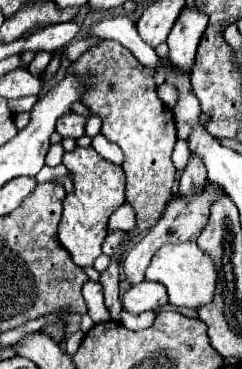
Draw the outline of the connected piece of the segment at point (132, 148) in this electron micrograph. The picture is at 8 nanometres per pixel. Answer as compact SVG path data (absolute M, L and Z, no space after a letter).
M102 41L98 47L88 49L78 61L74 61L68 71L76 71L76 73L86 73L86 79L90 79L90 83L96 83L94 87L90 87L86 91L86 97L82 97L82 103L96 115L102 117L102 135L120 145L120 149L124 151L124 163L122 169L126 173L126 201L132 203L132 207L136 209L136 229L128 233L128 239L132 239L134 235L150 229L160 215L164 213L170 197L172 197L172 183L174 183L174 175L176 169L172 165L172 149L176 143L176 121L172 115L172 109L166 107L158 95L156 95L156 85L154 85L154 71L146 69L124 45L118 45L118 41Z

